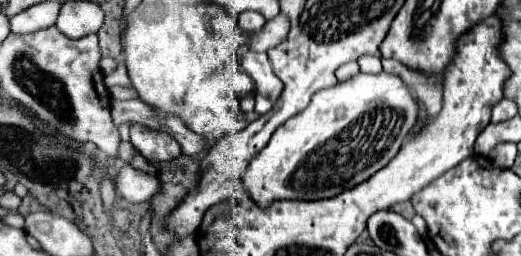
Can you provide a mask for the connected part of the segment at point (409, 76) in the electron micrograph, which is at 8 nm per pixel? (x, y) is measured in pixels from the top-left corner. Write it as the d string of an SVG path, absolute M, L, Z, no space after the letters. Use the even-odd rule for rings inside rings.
M384 58L381 62L385 72L399 74L399 78L407 82L407 88L419 96L419 100L425 104L425 110L429 114L427 122L431 122L441 112L441 104L443 104L441 102L441 82L437 82L437 78L433 76L415 74L415 70L409 70L405 64L399 64L397 60Z

